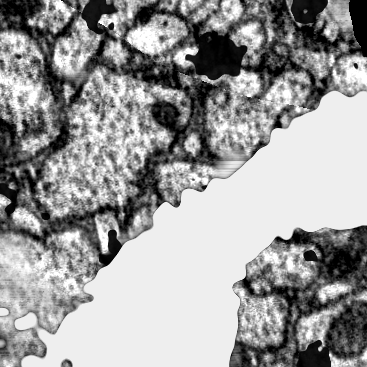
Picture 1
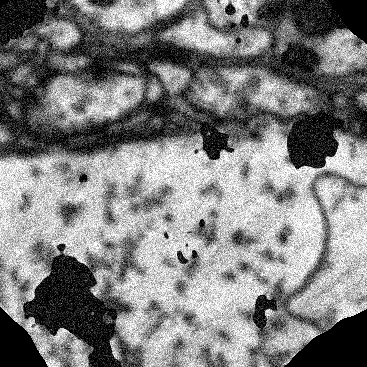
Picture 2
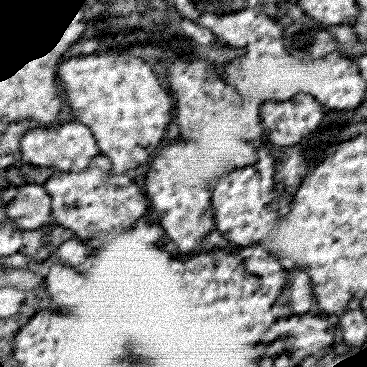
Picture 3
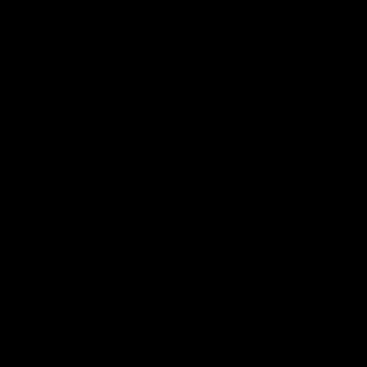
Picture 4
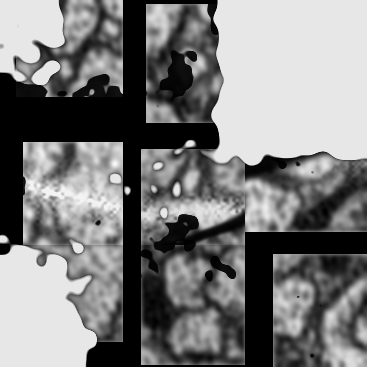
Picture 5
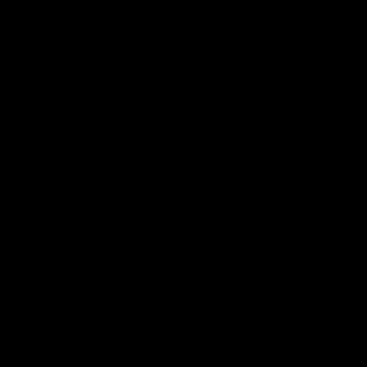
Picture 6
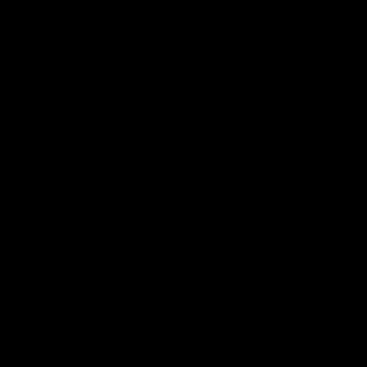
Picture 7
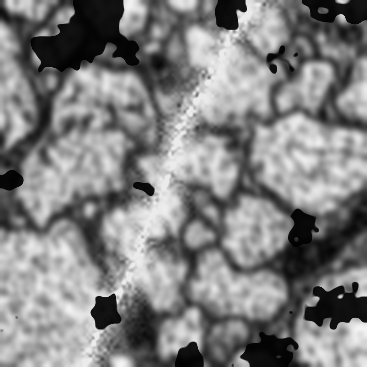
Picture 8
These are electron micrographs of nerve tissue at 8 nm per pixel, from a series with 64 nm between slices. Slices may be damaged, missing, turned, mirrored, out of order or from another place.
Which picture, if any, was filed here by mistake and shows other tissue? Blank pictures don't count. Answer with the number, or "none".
2

